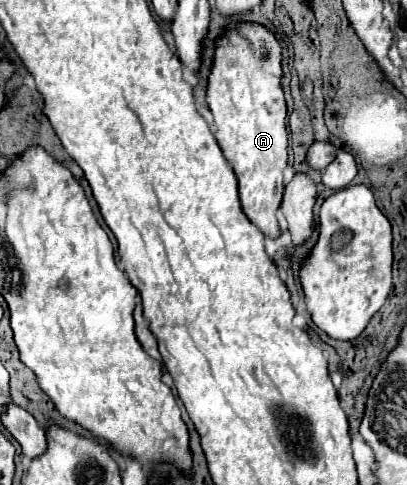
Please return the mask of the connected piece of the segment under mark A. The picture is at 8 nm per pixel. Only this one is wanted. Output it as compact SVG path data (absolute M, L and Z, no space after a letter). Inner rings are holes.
M229 23L227 35L217 41L215 63L209 75L207 103L213 113L217 125L217 143L223 149L225 159L233 167L239 179L239 199L243 213L249 221L271 239L281 235L277 211L281 207L283 191L285 191L285 169L287 169L287 109L285 97L281 89L281 43L279 39L257 23Z

